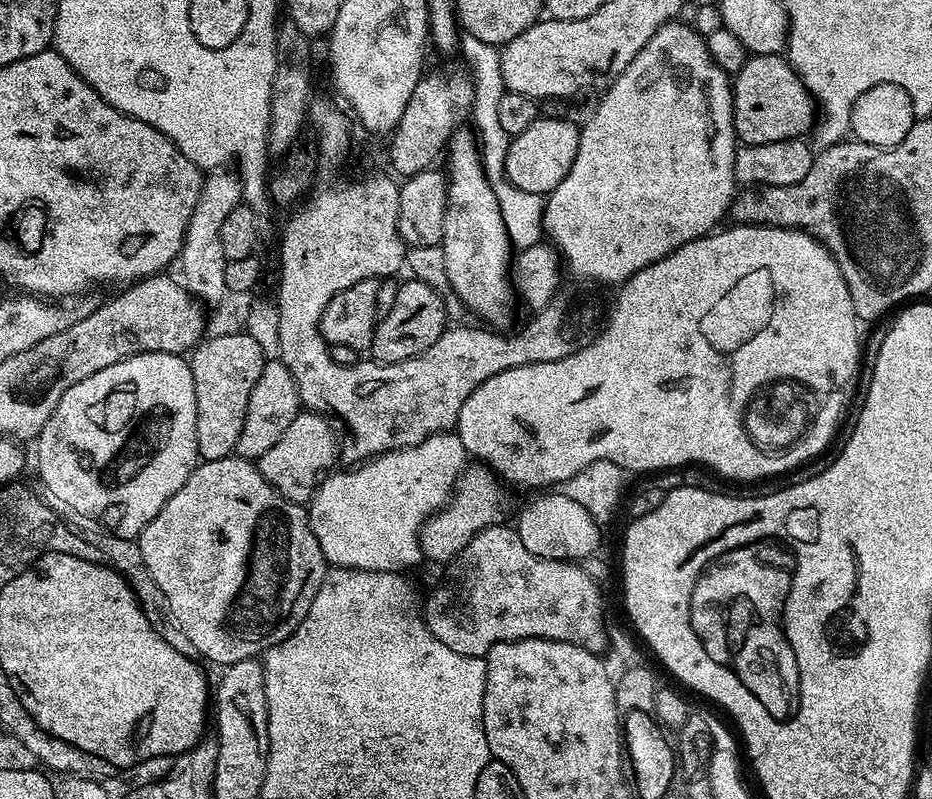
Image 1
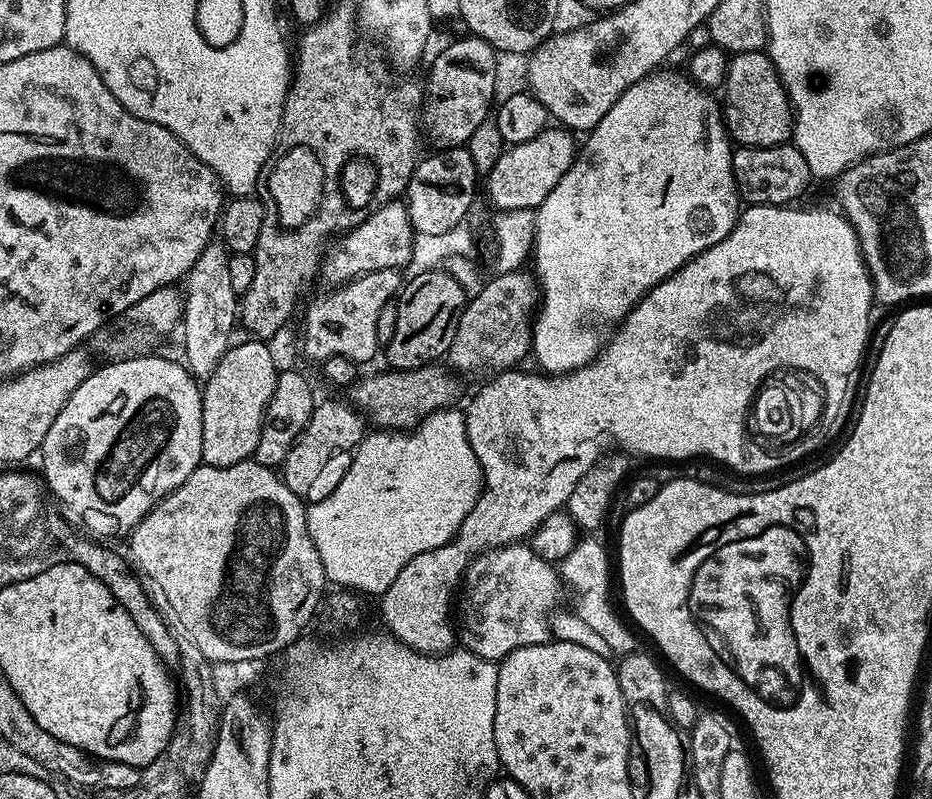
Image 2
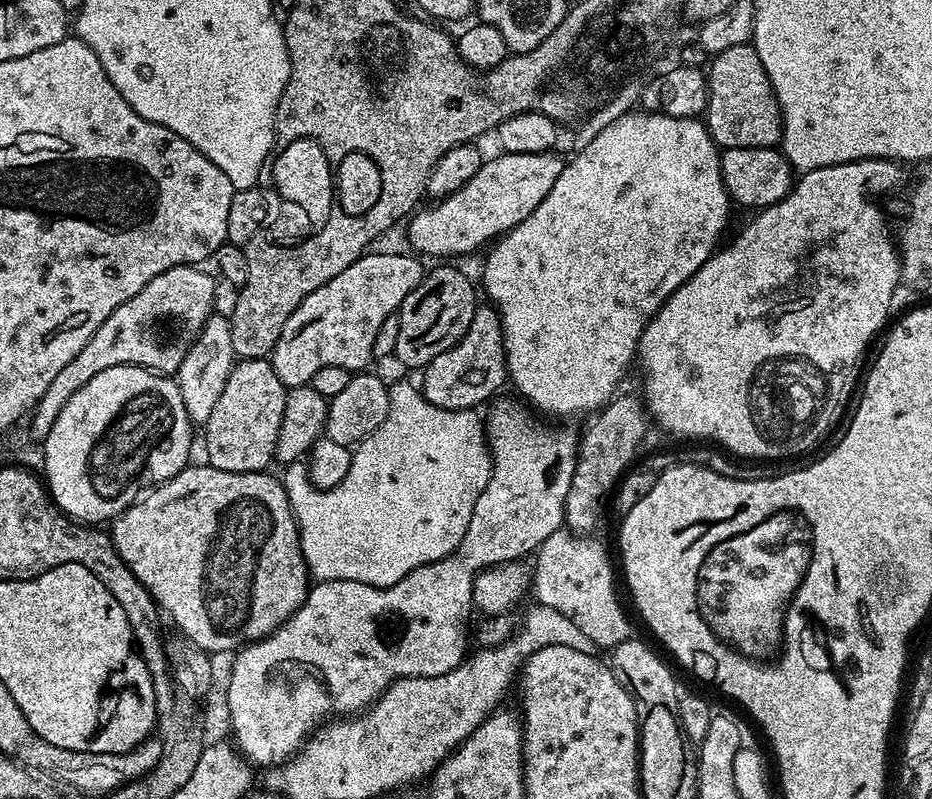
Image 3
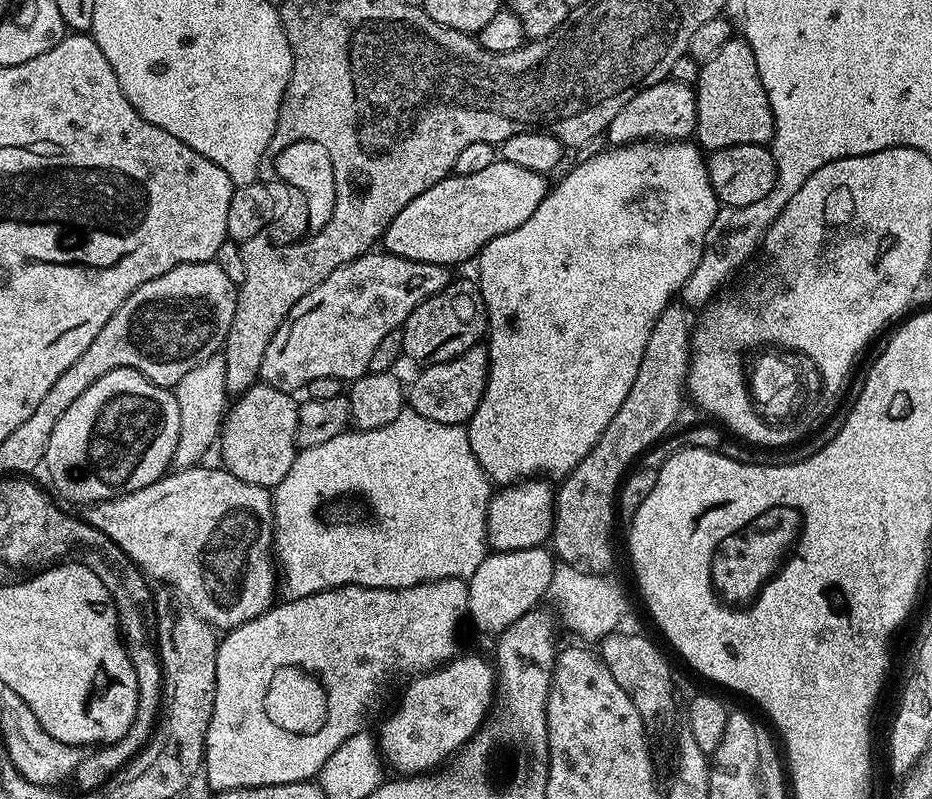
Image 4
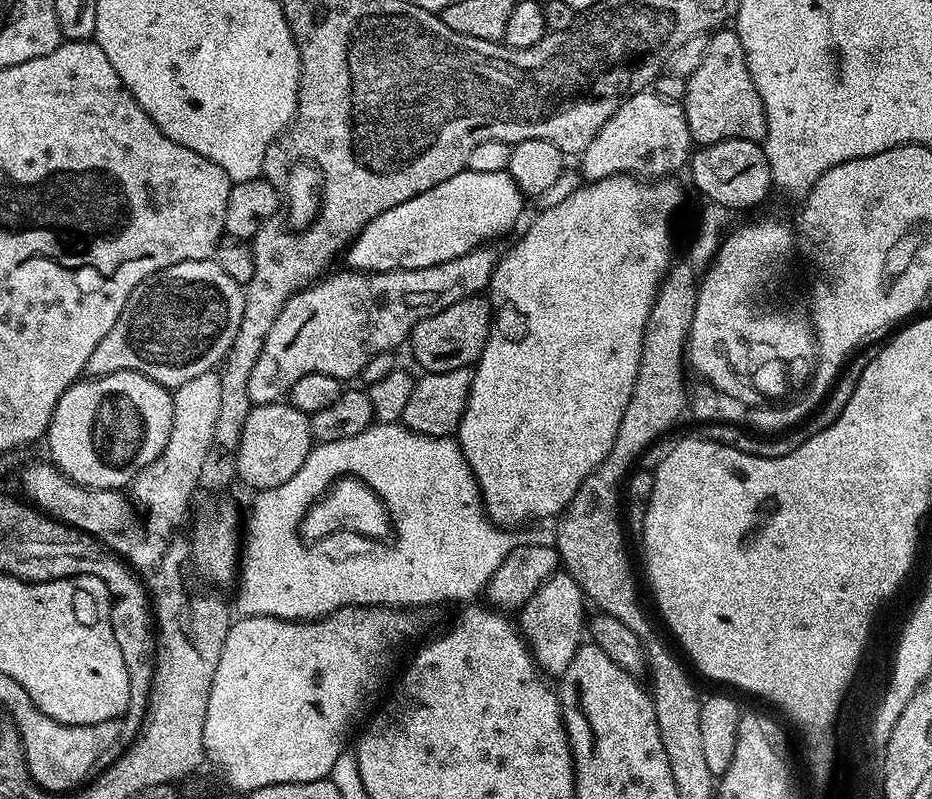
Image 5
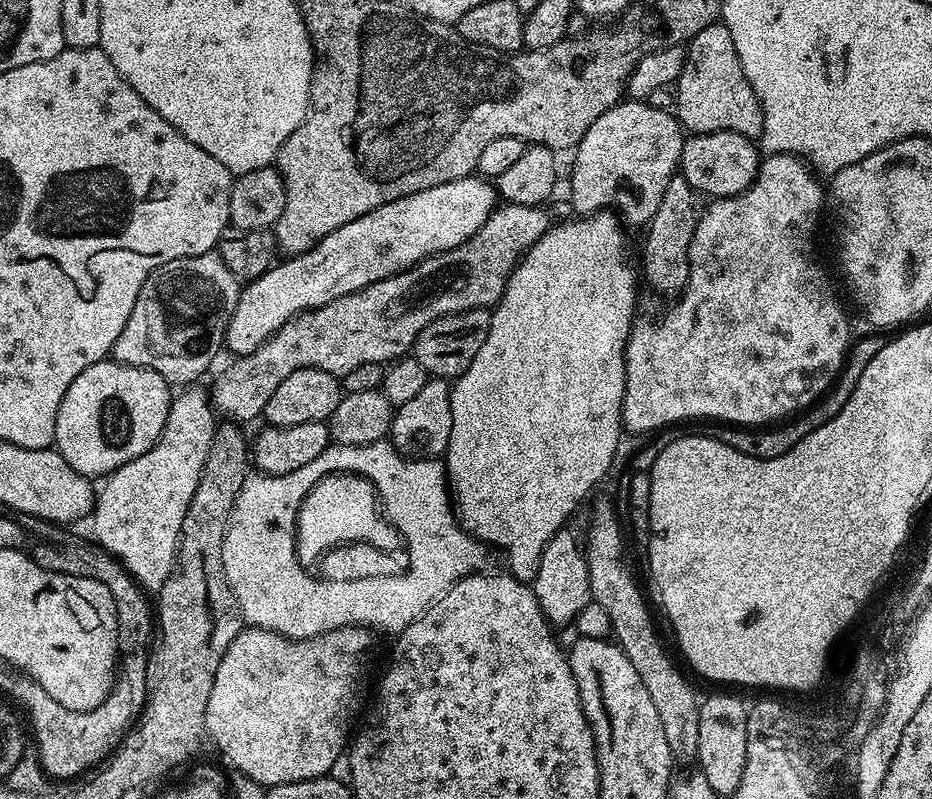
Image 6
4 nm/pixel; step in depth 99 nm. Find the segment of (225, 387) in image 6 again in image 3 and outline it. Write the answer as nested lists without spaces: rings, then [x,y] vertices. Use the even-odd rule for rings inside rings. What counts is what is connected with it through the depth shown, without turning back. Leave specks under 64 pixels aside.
[[[372,250],[365,255],[359,256],[354,263],[350,266],[346,266],[346,270],[342,270],[342,274],[330,277],[328,282],[322,286],[318,286],[318,290],[314,290],[314,294],[307,296],[294,310],[294,314],[290,314],[290,318],[286,318],[286,326],[282,326],[282,334],[278,334],[278,342],[274,346],[270,357],[272,365],[274,366],[274,374],[278,374],[278,378],[283,382],[285,389],[302,388],[311,385],[314,373],[318,370],[322,370],[322,366],[342,366],[346,371],[356,374],[361,370],[367,369],[369,367],[368,363],[373,363],[374,357],[372,351],[374,350],[374,338],[378,338],[378,330],[382,326],[382,322],[386,322],[386,318],[390,318],[399,313],[406,294],[410,294],[410,290],[414,290],[414,286],[418,286],[418,282],[422,282],[426,275],[426,268],[423,268],[423,266],[416,261],[419,259],[417,259],[415,255],[407,254],[408,256],[403,256],[400,252],[375,251],[376,250]]]

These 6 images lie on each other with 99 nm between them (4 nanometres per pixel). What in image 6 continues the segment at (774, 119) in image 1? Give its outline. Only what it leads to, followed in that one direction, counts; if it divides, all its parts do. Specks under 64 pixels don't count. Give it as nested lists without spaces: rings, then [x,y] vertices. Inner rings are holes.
[[[717,22],[715,24],[711,24],[710,26],[706,26],[702,30],[698,30],[698,34],[694,34],[691,40],[687,41],[682,74],[676,79],[676,83],[674,85],[674,95],[674,115],[676,119],[680,121],[680,126],[684,129],[685,133],[701,136],[702,134],[710,134],[711,132],[733,132],[734,134],[742,134],[750,141],[755,141],[760,137],[760,135],[762,135],[762,133],[764,133],[764,112],[760,109],[758,98],[754,94],[754,90],[750,86],[750,82],[742,70],[742,62],[734,50],[734,38],[730,38],[730,30],[726,30],[726,26],[722,22]]]

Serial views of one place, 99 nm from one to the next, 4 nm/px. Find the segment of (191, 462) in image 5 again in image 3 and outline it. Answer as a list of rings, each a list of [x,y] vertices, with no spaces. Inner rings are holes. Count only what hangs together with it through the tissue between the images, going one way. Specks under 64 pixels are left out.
[[[214,314],[200,331],[200,336],[190,346],[186,358],[182,358],[182,366],[174,373],[174,379],[180,388],[182,402],[186,406],[186,414],[193,425],[203,426],[210,418],[222,389],[226,386],[226,378],[230,378],[232,365],[237,363],[234,354],[234,342],[230,338],[230,320],[227,315]]]

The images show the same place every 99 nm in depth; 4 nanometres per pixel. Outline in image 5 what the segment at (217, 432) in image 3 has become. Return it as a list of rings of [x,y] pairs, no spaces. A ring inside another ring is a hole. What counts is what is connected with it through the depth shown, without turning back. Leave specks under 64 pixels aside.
[[[287,402],[255,405],[240,435],[236,467],[239,483],[249,484],[252,490],[282,486],[282,482],[294,478],[295,472],[301,468],[302,462],[306,462],[313,447],[309,413]]]

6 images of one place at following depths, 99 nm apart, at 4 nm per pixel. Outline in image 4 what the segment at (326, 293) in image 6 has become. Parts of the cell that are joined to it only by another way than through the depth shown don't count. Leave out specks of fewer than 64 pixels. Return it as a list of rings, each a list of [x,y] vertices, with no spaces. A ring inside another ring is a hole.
[[[499,158],[486,166],[486,170],[478,170],[478,174],[447,176],[442,182],[430,186],[426,194],[418,194],[418,198],[414,198],[410,206],[402,206],[398,218],[394,218],[394,222],[390,222],[390,226],[384,230],[383,251],[410,258],[414,262],[445,266],[460,264],[471,256],[472,259],[479,257],[480,249],[486,246],[486,242],[498,238],[498,234],[510,234],[510,230],[522,226],[522,222],[526,222],[526,218],[530,218],[530,214],[538,210],[542,198],[550,191],[550,184],[544,180],[547,180],[545,173],[526,170],[526,166],[514,166],[514,162]]]

